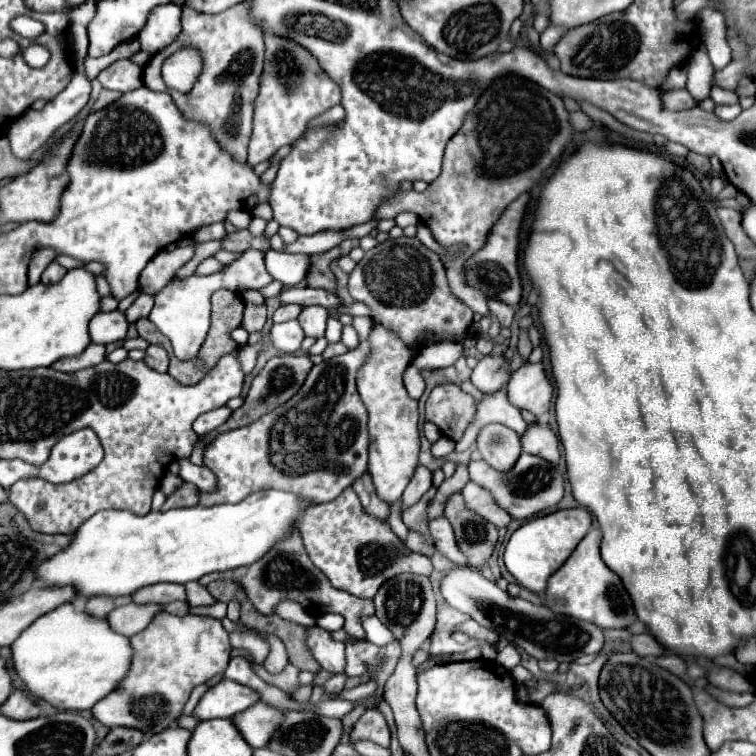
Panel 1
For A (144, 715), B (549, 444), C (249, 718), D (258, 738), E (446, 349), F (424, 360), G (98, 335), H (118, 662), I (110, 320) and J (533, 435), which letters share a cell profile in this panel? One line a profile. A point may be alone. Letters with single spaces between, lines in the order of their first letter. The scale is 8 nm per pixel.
A
B J
C D
E F
G I
H

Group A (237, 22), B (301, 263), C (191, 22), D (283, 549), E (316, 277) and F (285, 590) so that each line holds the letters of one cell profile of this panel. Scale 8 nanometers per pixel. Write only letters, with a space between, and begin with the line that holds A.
A C
B
D F
E

